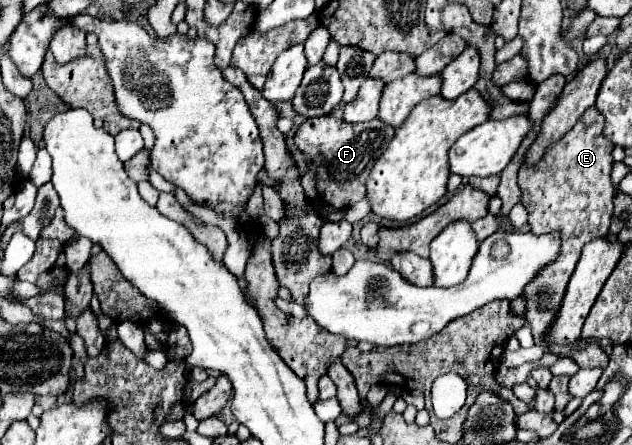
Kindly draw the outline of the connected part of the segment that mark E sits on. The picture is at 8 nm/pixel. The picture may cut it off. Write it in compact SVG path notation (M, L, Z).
M596 107L586 109L586 113L580 117L580 121L574 125L570 133L562 137L534 167L522 167L518 173L518 185L522 189L522 205L528 211L528 223L530 231L550 233L560 229L562 233L562 247L560 257L548 269L542 269L540 277L524 289L524 295L528 297L526 305L526 319L532 327L534 341L542 345L544 349L552 353L564 355L564 347L558 345L546 345L542 341L544 331L552 323L556 309L560 307L560 301L564 297L564 289L568 285L570 275L574 273L574 267L580 259L582 247L596 239L598 235L608 233L610 215L612 215L612 197L616 195L616 189L610 183L610 167L614 163L612 149L614 145L604 137L604 115Z

